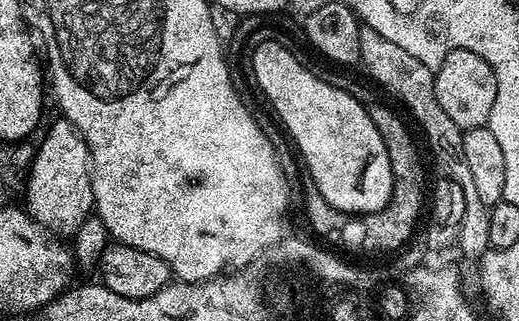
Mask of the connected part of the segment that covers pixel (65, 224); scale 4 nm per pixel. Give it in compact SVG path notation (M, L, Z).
M57 118L50 126L45 141L36 145L33 169L29 171L29 183L25 185L23 195L23 204L29 215L61 238L69 238L77 233L79 226L83 226L83 222L94 211L89 147L68 120Z

